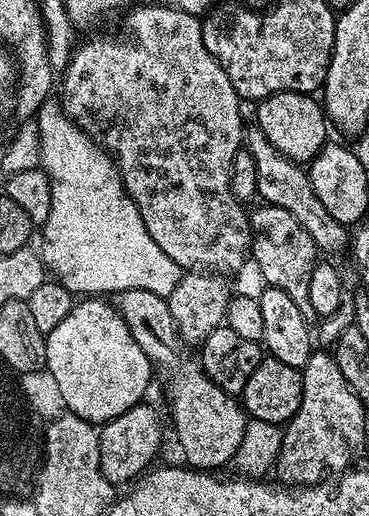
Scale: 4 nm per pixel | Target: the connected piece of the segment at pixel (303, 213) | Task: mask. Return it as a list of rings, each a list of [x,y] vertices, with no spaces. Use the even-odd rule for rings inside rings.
[[[259,128],[247,131],[246,149],[250,152],[250,156],[254,156],[254,172],[258,172],[256,193],[267,205],[286,208],[286,212],[290,212],[294,216],[294,220],[298,220],[298,224],[302,224],[302,228],[306,228],[306,232],[310,232],[310,240],[314,240],[317,251],[324,253],[325,250],[328,254],[336,254],[339,250],[347,248],[349,227],[334,220],[334,216],[330,216],[330,212],[326,212],[322,200],[318,200],[318,196],[314,196],[314,188],[310,184],[307,169],[303,165],[282,156],[278,152],[278,148],[274,148],[274,144],[270,144],[270,140],[266,140],[266,136]]]

